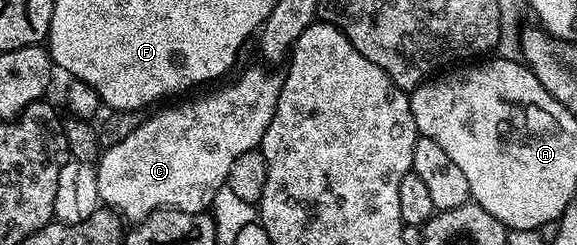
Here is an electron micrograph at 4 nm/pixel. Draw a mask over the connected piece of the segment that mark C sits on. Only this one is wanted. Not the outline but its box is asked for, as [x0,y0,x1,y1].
[95,69,281,223]

